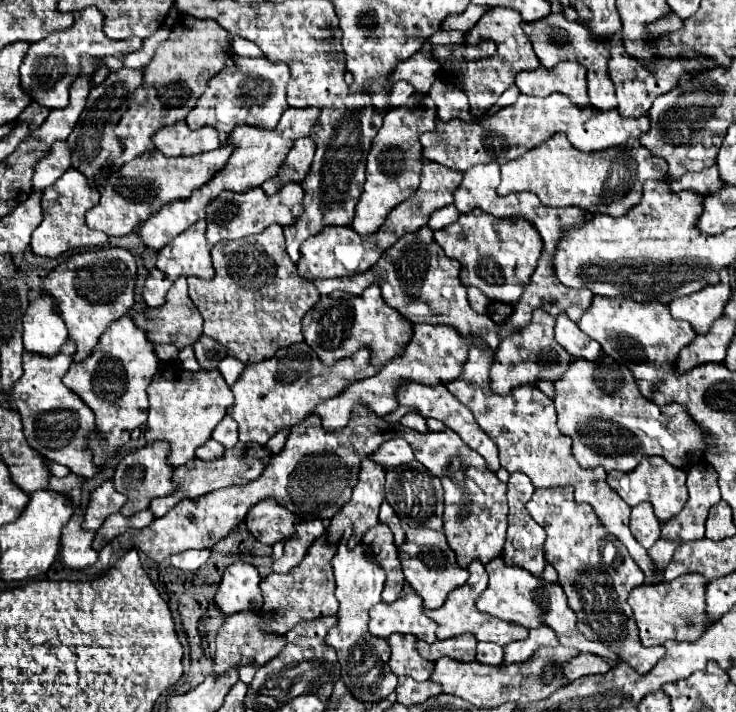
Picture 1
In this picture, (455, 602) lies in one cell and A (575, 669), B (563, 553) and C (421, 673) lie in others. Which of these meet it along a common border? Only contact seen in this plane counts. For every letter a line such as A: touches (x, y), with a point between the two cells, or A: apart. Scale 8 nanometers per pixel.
A: apart
B: apart
C: apart

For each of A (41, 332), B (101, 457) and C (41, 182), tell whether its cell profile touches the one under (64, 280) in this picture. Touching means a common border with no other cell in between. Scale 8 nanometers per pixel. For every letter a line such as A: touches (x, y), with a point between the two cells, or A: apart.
A: touches (59, 312)
B: touches (100, 336)
C: apart

